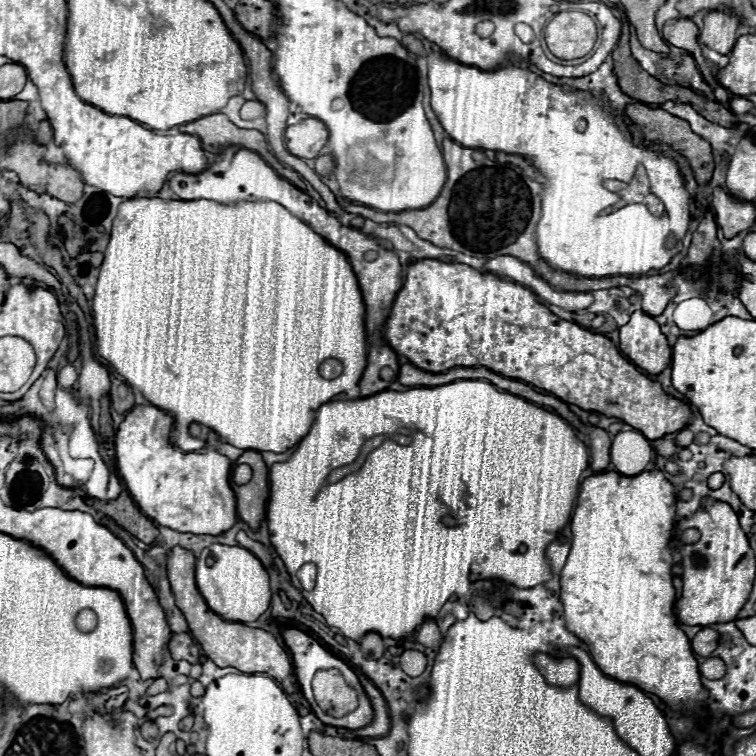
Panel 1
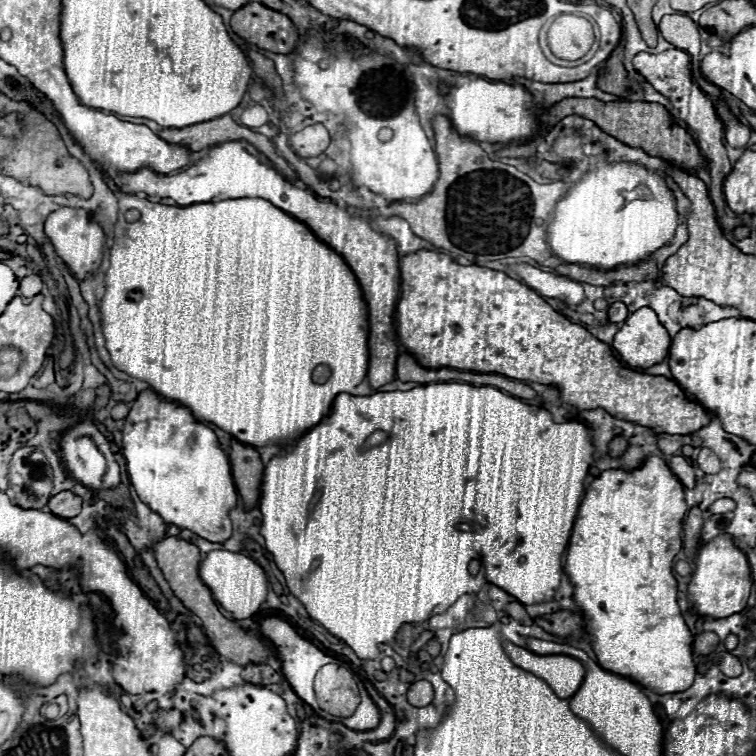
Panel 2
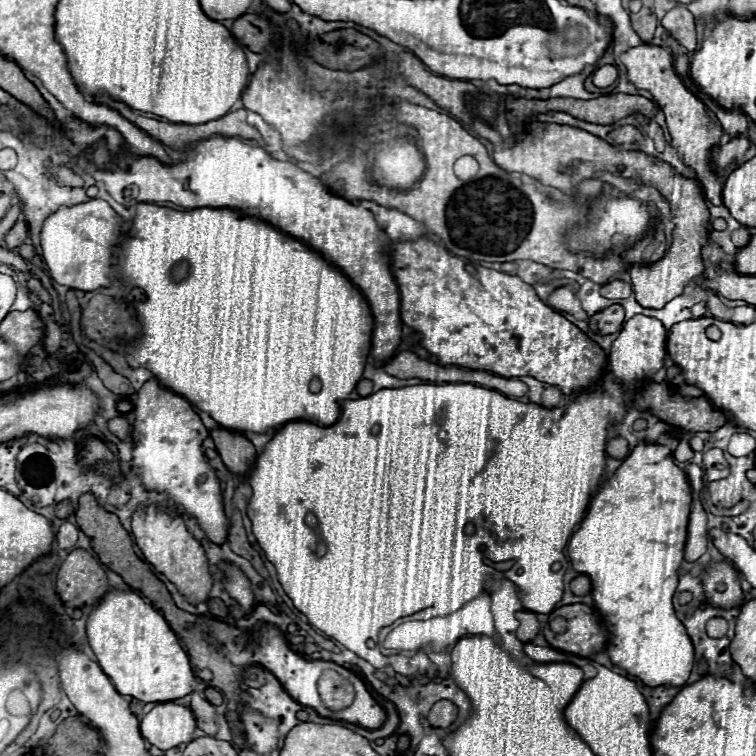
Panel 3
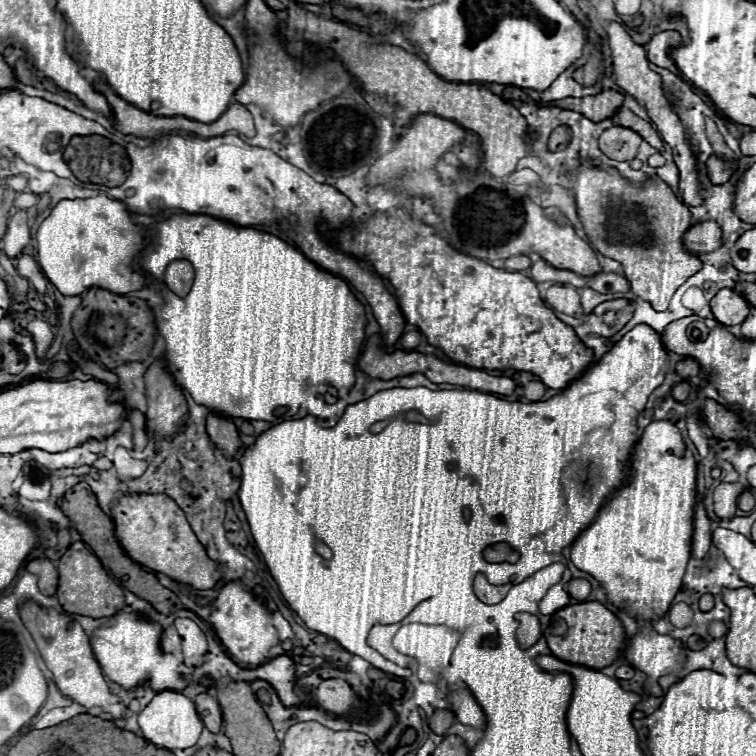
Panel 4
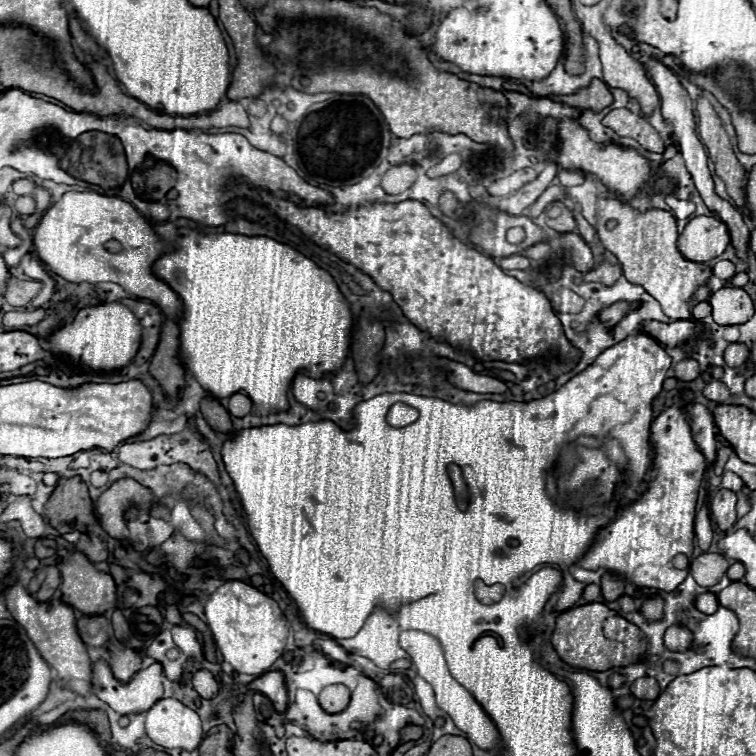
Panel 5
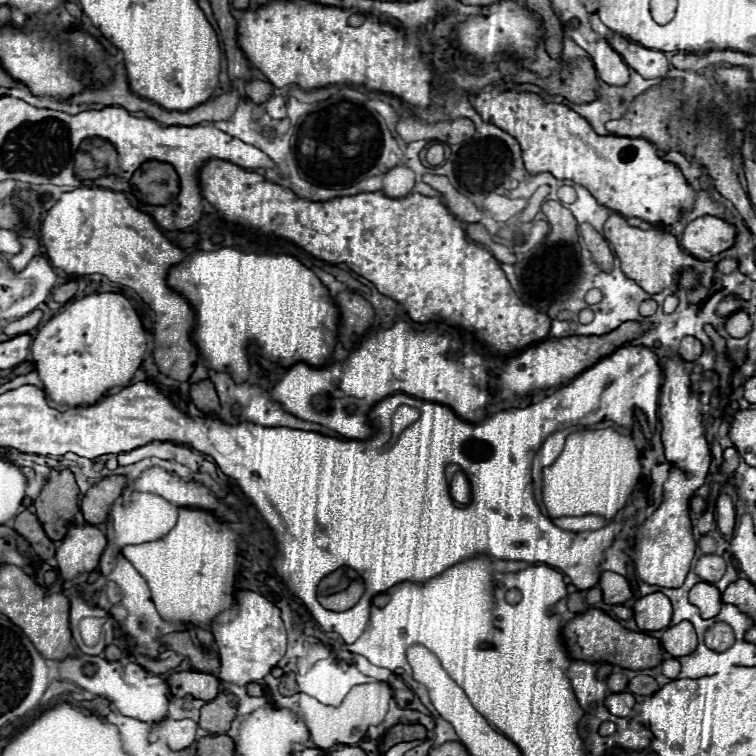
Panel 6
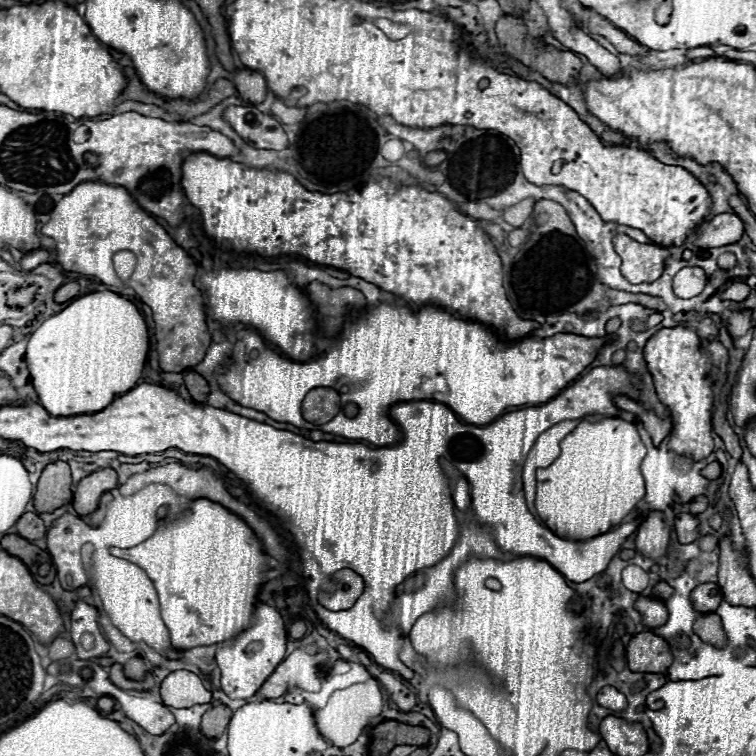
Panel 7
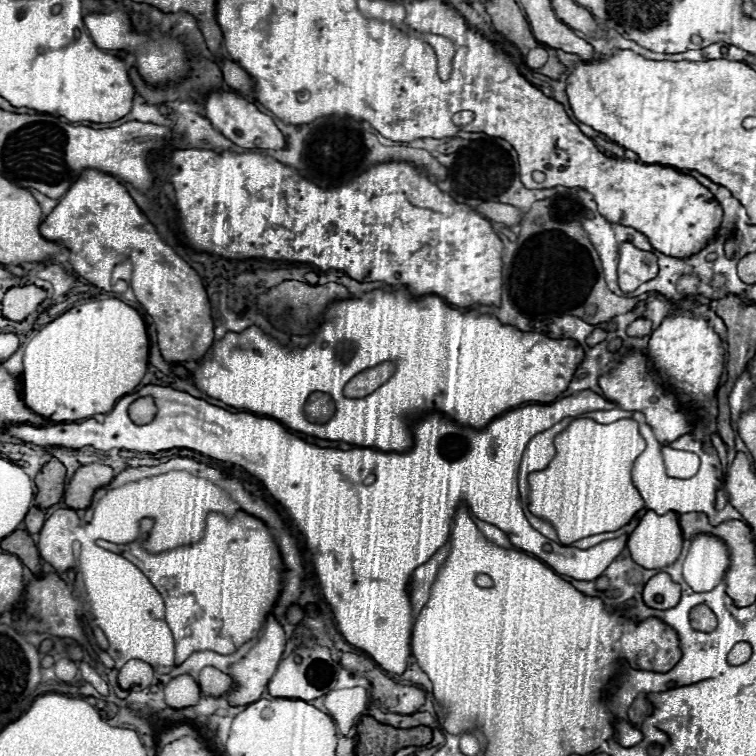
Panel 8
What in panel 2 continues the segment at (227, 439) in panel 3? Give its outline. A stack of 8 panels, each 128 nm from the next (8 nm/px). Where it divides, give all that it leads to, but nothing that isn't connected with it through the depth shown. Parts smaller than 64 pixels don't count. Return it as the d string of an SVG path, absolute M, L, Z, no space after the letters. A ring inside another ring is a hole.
M232 438L228 456L230 456L230 468L232 468L236 490L242 496L246 508L254 508L260 498L260 484L264 472L260 454L256 452L256 448Z

